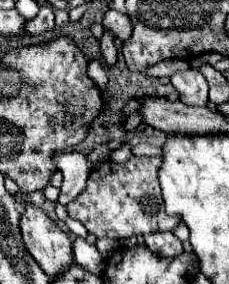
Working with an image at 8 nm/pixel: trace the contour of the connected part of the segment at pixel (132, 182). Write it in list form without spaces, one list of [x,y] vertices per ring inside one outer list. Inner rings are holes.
[[[132,156],[124,166],[104,162],[100,168],[96,168],[90,178],[88,186],[74,202],[70,202],[68,216],[80,220],[90,234],[96,238],[132,238],[132,236],[144,236],[150,232],[166,232],[174,230],[182,218],[180,216],[168,216],[164,212],[164,202],[160,194],[158,184],[158,168],[160,168],[160,156]]]

